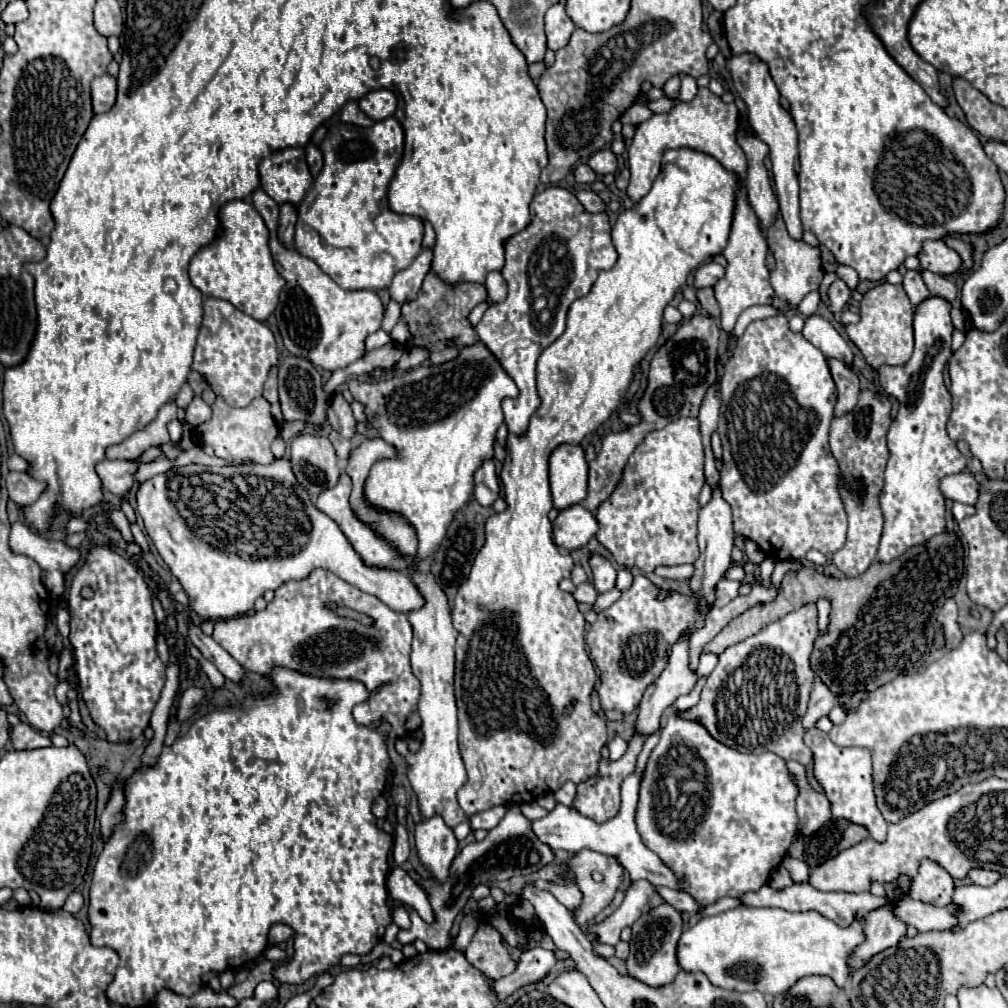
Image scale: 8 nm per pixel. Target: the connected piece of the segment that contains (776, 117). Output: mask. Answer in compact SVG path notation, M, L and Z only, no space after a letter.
M738 55L728 59L728 69L732 73L734 87L742 101L748 107L748 119L756 135L770 147L770 159L772 159L772 173L774 173L774 185L776 195L780 203L782 217L786 221L788 233L794 239L802 239L802 223L800 223L800 205L798 205L798 133L792 115L780 105L780 93L770 77L768 67L754 59L752 55Z

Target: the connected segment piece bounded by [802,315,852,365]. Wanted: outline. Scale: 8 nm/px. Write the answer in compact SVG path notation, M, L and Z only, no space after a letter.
M812 315L806 317L802 335L806 341L810 341L814 347L818 347L826 357L836 357L844 363L852 363L852 349L844 341L844 337L822 317Z

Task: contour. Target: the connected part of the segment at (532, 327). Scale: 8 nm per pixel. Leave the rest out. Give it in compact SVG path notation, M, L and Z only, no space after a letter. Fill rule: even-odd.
M546 187L544 191L536 193L530 203L530 217L532 221L526 229L504 241L506 265L502 269L502 275L508 283L508 297L502 303L492 303L476 325L480 341L492 351L492 355L500 361L504 371L514 379L516 387L520 389L518 397L506 397L502 401L506 425L512 433L526 431L530 415L540 405L540 395L536 389L536 363L540 353L552 341L556 341L560 333L564 333L566 311L570 303L590 293L592 281L596 281L598 273L604 269L612 269L612 265L616 263L616 249L610 237L608 215L604 211L588 213L568 189ZM542 241L554 241L554 245L564 245L564 263L572 263L572 275L564 283L564 297L556 299L556 305L552 305L552 309L546 307L542 311L536 311L532 289L528 289L528 261Z

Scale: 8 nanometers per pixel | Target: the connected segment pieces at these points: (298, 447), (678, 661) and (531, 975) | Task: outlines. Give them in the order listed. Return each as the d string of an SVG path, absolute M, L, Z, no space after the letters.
M300 433L292 439L290 461L296 479L312 495L334 487L342 473L330 439L314 433Z
M690 633L680 635L680 641L676 641L676 645L672 645L670 649L670 657L668 657L668 665L664 669L664 673L660 673L660 677L646 689L640 709L638 709L638 719L636 719L636 729L644 735L654 733L660 727L660 715L664 709L668 709L680 695L688 695L696 683L698 683L698 673L690 667L690 653L688 653L688 643L690 643Z
M538 947L528 949L528 951L522 953L516 971L508 977L496 979L494 985L492 985L492 991L494 991L498 1001L504 1001L508 995L518 991L520 987L540 981L554 965L556 965L556 959L554 959L552 951L538 949Z

